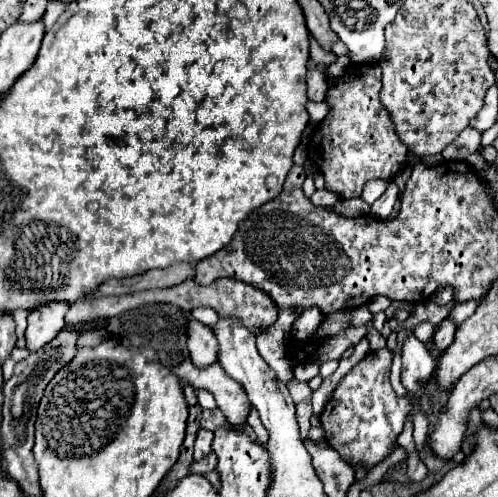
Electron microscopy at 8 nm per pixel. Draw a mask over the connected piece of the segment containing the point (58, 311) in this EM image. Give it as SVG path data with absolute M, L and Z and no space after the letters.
M47 304L37 308L37 312L29 314L29 326L25 330L27 350L37 352L45 344L57 336L65 326L65 312L69 310L69 304Z

